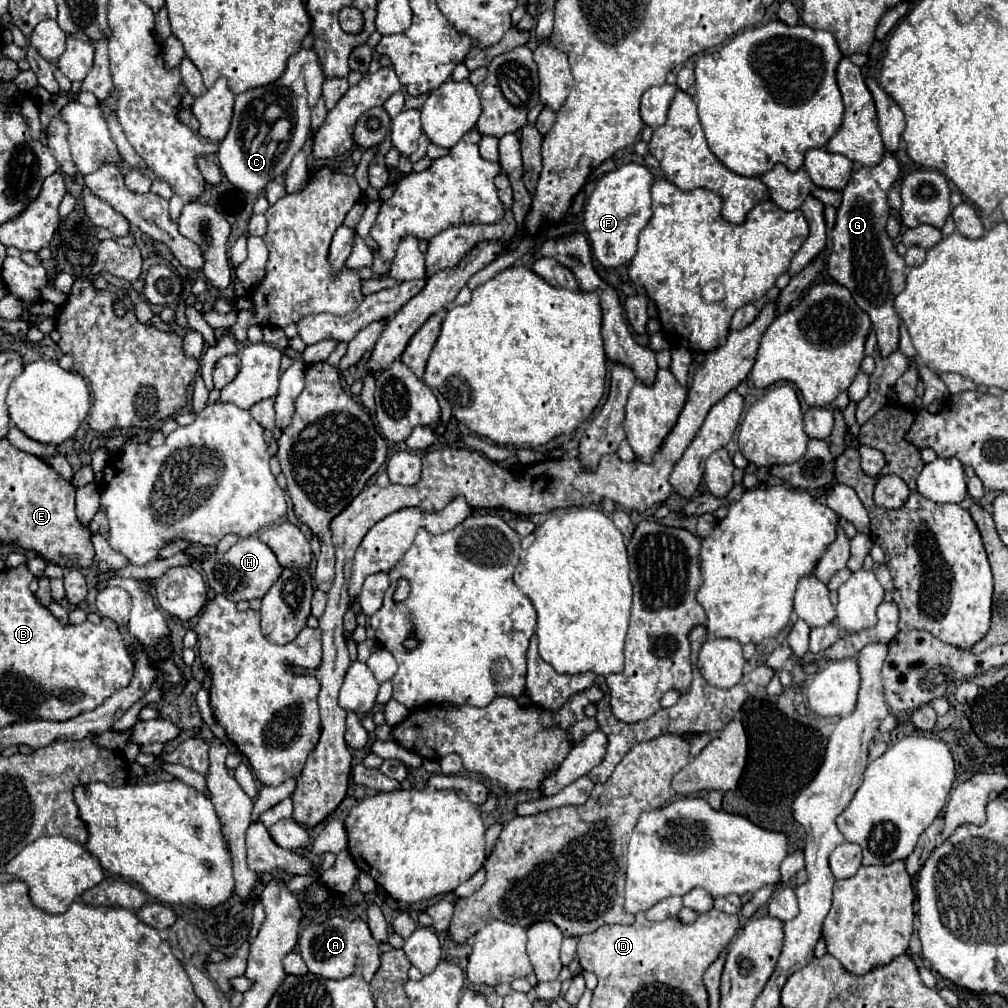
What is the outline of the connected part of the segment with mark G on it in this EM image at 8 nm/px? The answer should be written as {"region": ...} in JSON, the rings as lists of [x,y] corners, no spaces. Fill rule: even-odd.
{"region":[[[891,151],[883,153],[883,159],[875,167],[861,167],[851,175],[851,181],[843,189],[843,203],[837,209],[837,223],[833,229],[833,251],[829,255],[829,275],[843,287],[847,287],[855,303],[871,317],[873,329],[879,341],[879,355],[889,357],[899,349],[899,315],[893,307],[895,297],[905,289],[907,265],[897,255],[893,241],[885,233],[889,217],[887,191],[899,175],[899,163]]]}

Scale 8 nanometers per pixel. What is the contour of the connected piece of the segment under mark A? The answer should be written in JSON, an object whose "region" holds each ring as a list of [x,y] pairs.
{"region":[[[333,917],[319,925],[309,925],[299,935],[299,955],[307,969],[323,979],[345,979],[355,973],[357,961],[363,965],[363,977],[369,981],[379,967],[379,943],[371,937],[365,921]]]}

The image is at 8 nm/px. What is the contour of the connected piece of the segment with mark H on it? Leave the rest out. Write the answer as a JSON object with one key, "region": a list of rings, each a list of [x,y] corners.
{"region":[[[245,537],[239,539],[229,551],[225,553],[211,553],[205,555],[201,559],[201,569],[207,577],[209,587],[217,593],[217,595],[225,595],[229,601],[251,601],[251,599],[261,599],[269,587],[273,585],[273,579],[277,579],[277,575],[281,573],[281,565],[277,563],[277,557],[273,555],[273,551],[257,537]]]}

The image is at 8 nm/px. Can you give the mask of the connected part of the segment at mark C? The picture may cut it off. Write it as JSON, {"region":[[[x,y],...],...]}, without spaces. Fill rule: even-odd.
{"region":[[[301,49],[299,53],[291,55],[287,61],[285,73],[271,85],[249,89],[245,93],[239,93],[235,97],[235,111],[233,121],[227,137],[221,141],[219,149],[219,165],[227,181],[231,181],[235,187],[241,187],[249,193],[263,191],[265,183],[273,181],[277,175],[283,175],[283,171],[289,167],[293,155],[303,147],[303,143],[309,137],[311,131],[311,109],[315,107],[317,99],[321,97],[321,85],[325,81],[325,73],[321,69],[319,57],[315,49]],[[303,77],[303,89],[305,93],[295,93],[291,87],[295,79]],[[269,109],[279,109],[279,119],[275,119]],[[285,119],[291,129],[287,139],[273,139],[271,133],[275,129],[275,121]]]}

